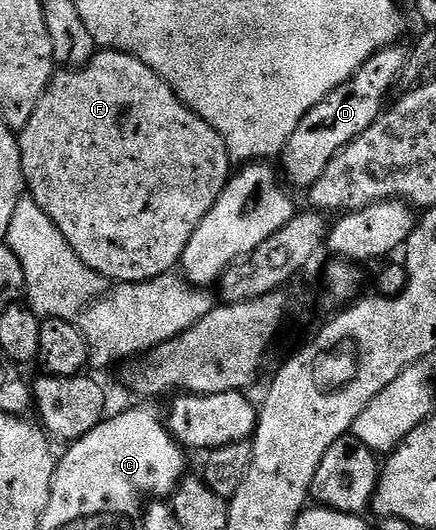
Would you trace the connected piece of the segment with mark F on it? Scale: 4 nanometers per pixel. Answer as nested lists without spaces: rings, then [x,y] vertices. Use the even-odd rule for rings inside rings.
[[[100,49],[93,56],[93,60],[89,60],[89,64],[78,66],[76,70],[60,69],[52,76],[46,92],[41,96],[37,112],[29,116],[29,124],[25,124],[25,128],[18,131],[17,137],[26,193],[38,204],[41,212],[45,212],[49,220],[53,220],[59,230],[59,237],[69,240],[73,252],[77,252],[81,261],[101,276],[111,278],[115,282],[144,282],[162,274],[172,273],[180,265],[190,237],[217,203],[233,174],[233,163],[221,136],[217,136],[217,132],[213,132],[213,128],[209,128],[209,124],[205,124],[205,120],[201,120],[197,112],[189,109],[175,95],[173,88],[169,88],[169,84],[165,84],[165,80],[161,80],[161,76],[153,72],[153,68],[141,64],[141,60],[120,50]]]

